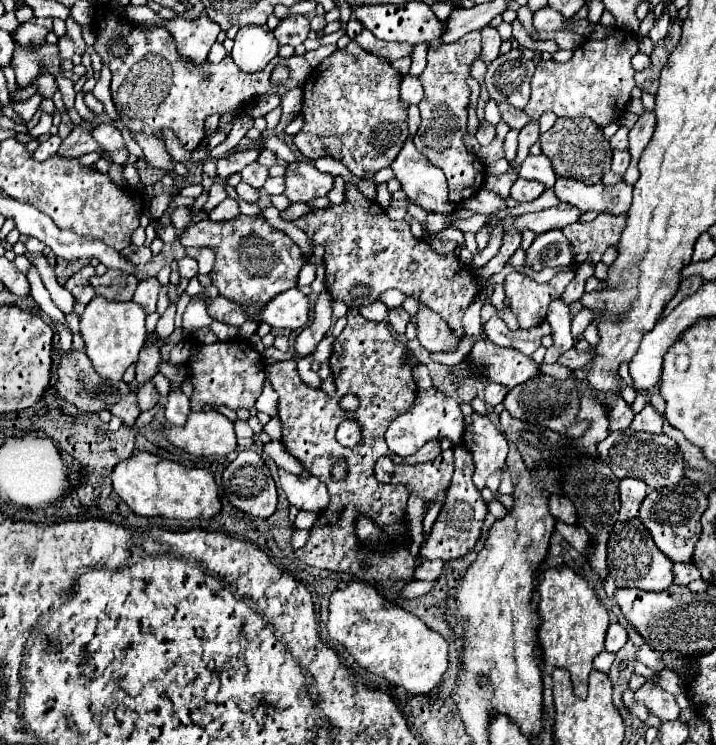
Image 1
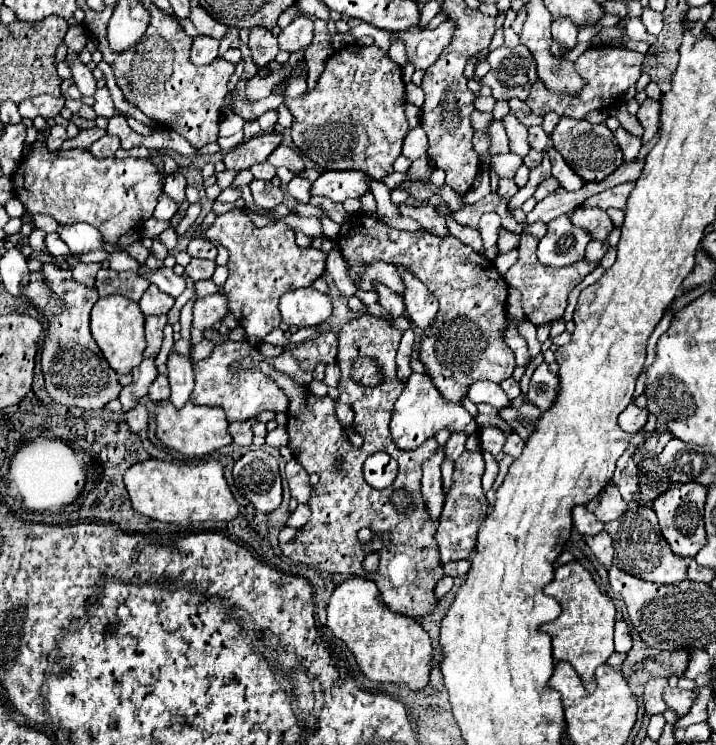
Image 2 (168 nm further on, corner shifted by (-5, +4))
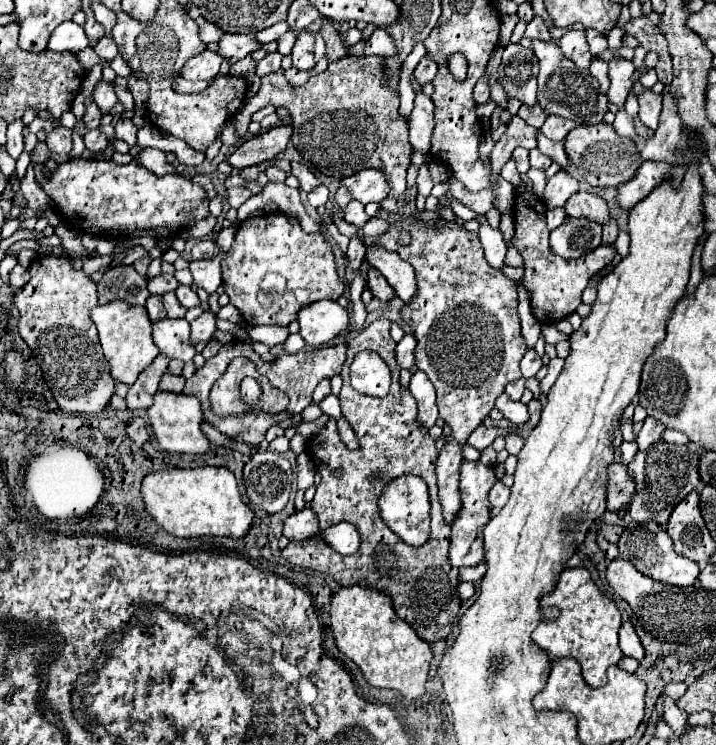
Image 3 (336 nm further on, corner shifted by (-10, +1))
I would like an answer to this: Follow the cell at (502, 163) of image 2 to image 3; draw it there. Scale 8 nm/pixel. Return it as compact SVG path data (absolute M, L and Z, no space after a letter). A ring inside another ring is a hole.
M510 159L502 169L502 179L510 181L516 189L516 205L514 205L514 219L516 219L516 235L512 243L524 257L524 287L530 289L530 305L534 317L542 325L556 323L564 319L566 315L574 313L580 305L580 295L584 287L588 285L588 279L596 275L604 265L612 261L616 255L616 249L612 245L600 245L598 249L586 253L586 257L580 259L558 259L550 247L548 247L548 229L546 229L546 207L542 201L526 187L522 187L520 173L516 169L516 161Z

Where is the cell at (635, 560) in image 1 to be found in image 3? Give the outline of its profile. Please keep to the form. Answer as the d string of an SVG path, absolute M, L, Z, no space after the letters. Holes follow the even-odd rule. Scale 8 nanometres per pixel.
M630 521L618 541L618 549L620 549L620 557L630 561L640 573L652 577L654 581L660 581L664 585L676 585L676 587L688 587L694 585L698 579L698 565L690 559L678 557L672 549L672 541L668 537L668 533L656 523L656 521L646 521L646 523L634 523Z

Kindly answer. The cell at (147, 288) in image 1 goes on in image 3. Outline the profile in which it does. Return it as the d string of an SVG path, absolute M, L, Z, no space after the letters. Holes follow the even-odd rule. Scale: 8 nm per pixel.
M172 291L162 295L162 303L164 303L164 307L166 307L166 311L168 311L168 317L170 317L170 319L184 317L184 313L186 313L186 307L182 307L182 305L180 305L180 301L176 299L176 295L174 295Z

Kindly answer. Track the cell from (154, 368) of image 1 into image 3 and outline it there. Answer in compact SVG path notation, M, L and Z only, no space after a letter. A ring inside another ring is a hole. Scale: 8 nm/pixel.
M152 295L150 301L146 301L146 309L148 309L148 315L150 315L152 321L158 321L158 319L166 317L166 309L164 309L162 299L158 295Z

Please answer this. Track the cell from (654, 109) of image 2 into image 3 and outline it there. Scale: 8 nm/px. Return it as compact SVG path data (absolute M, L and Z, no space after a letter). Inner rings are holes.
M646 89L640 97L638 97L638 103L640 103L640 121L650 127L650 129L658 129L658 121L660 121L660 113L662 113L662 95L656 95L652 93L650 89Z

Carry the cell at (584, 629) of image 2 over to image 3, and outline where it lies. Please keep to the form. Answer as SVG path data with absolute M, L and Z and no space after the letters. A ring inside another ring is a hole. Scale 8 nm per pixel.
M584 567L566 569L556 589L542 597L542 607L554 605L560 609L560 617L552 623L542 623L534 629L532 639L554 659L572 657L582 665L582 677L590 687L606 685L606 669L616 665L622 659L618 647L618 629L620 629L620 611L606 595L600 593L590 573Z

